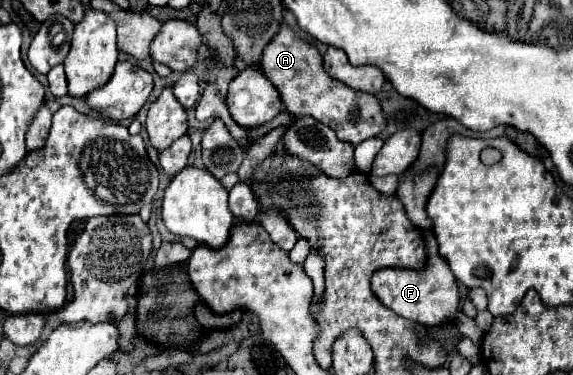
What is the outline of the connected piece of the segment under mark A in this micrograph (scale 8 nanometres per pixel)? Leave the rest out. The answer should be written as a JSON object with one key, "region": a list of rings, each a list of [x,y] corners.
{"region":[[[281,25],[275,39],[265,47],[261,69],[265,77],[281,93],[285,109],[295,117],[311,115],[319,123],[331,127],[341,141],[357,145],[369,137],[377,137],[385,129],[385,113],[375,95],[359,93],[337,79],[331,79],[321,63],[321,55],[313,43],[299,39],[289,25]]]}

